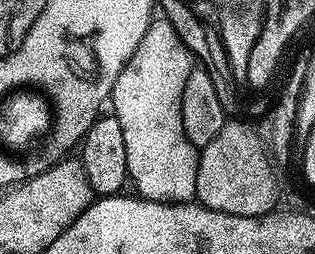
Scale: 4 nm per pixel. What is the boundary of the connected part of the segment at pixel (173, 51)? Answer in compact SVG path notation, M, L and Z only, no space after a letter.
M154 18L140 46L136 46L132 58L116 78L112 104L118 107L116 115L123 127L128 180L138 187L139 197L159 200L161 204L185 204L196 197L200 152L188 142L180 114L184 82L188 82L188 74L195 67L195 57L180 40L172 22Z

